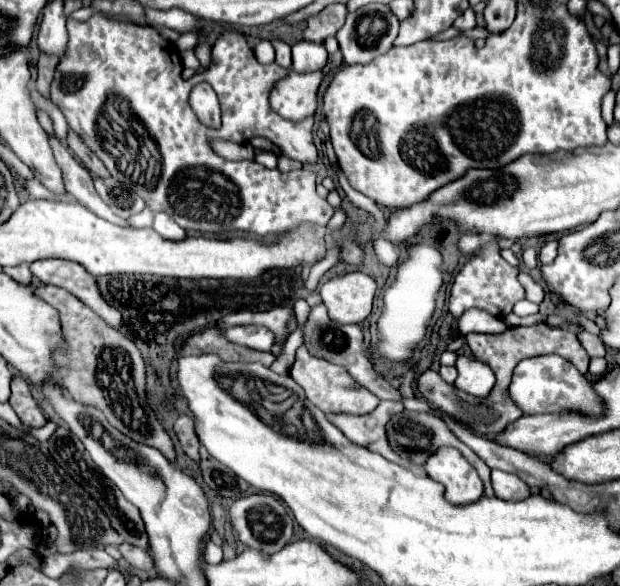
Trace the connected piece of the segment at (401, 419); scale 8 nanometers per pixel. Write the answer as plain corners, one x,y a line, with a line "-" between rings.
404,410
402,414
394,416
392,422
388,422
386,432
388,432
388,442
390,442
390,446
392,446
400,456
408,458
410,462
414,462
414,464
420,466
420,468
424,466
424,462
428,460
428,456
434,454
438,448
442,448
442,446
454,446
454,448
458,448
458,450
464,454
464,458
478,470
478,476
480,476
482,482
484,482
484,494
486,494
486,496
494,496
494,490
492,490
492,486
490,486
490,468
484,464
482,458
478,458
476,454
472,454
472,450
470,450
468,446
464,446
464,442
460,442
460,440
446,428
446,424
444,424
440,418
436,418
436,416
432,416
432,414
422,414
422,412
408,412
408,410

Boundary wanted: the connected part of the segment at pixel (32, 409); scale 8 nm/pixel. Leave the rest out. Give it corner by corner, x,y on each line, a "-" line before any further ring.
16,376
12,378
12,396
10,396
10,406
14,412
20,416
24,428
40,428
46,424
46,418
34,398
30,396
30,386
24,378

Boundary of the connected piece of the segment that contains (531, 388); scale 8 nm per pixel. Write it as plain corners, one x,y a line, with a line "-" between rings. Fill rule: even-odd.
534,356
522,360
514,368
510,396
522,408
524,414
546,414
546,412
562,412
562,410
574,410
582,414
604,412
604,404
596,396
586,376
582,376
570,362
566,362
560,356

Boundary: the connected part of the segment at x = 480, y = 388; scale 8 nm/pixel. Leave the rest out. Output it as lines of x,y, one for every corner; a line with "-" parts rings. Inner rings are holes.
458,356
456,368
458,368
458,388
460,390
476,398
486,398
492,392
496,376
490,366
486,366
484,362
472,360
468,356

